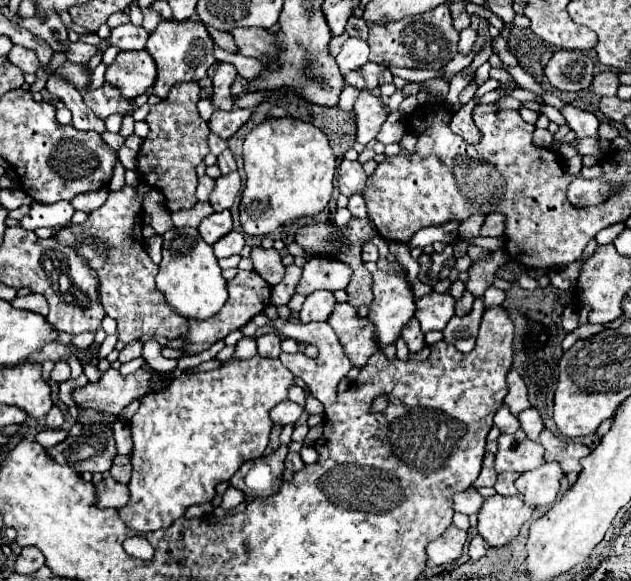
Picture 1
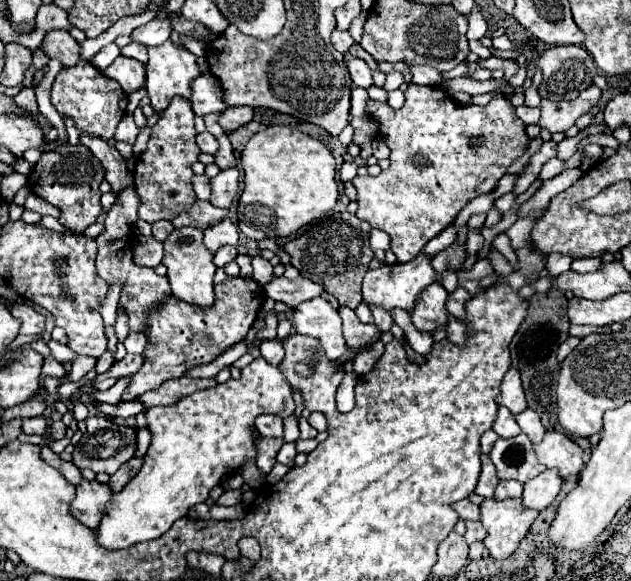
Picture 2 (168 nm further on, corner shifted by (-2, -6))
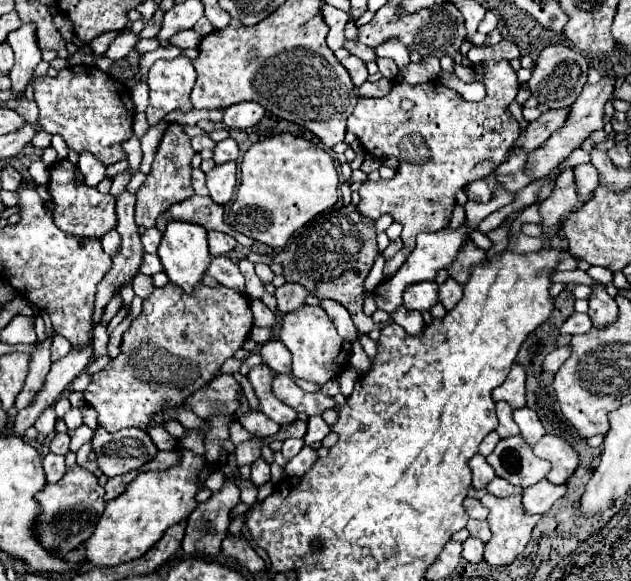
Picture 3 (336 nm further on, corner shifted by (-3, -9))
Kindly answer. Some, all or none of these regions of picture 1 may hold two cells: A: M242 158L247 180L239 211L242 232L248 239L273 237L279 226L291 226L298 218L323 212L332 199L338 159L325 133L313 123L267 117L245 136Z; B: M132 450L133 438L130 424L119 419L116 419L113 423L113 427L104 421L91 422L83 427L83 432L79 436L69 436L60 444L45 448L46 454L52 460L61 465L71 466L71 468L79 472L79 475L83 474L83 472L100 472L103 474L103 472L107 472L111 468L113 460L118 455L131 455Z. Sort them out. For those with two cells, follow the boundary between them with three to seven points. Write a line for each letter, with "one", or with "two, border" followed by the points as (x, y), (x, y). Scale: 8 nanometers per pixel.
A: one
B: two, border (112, 427), (115, 448), (118, 454)

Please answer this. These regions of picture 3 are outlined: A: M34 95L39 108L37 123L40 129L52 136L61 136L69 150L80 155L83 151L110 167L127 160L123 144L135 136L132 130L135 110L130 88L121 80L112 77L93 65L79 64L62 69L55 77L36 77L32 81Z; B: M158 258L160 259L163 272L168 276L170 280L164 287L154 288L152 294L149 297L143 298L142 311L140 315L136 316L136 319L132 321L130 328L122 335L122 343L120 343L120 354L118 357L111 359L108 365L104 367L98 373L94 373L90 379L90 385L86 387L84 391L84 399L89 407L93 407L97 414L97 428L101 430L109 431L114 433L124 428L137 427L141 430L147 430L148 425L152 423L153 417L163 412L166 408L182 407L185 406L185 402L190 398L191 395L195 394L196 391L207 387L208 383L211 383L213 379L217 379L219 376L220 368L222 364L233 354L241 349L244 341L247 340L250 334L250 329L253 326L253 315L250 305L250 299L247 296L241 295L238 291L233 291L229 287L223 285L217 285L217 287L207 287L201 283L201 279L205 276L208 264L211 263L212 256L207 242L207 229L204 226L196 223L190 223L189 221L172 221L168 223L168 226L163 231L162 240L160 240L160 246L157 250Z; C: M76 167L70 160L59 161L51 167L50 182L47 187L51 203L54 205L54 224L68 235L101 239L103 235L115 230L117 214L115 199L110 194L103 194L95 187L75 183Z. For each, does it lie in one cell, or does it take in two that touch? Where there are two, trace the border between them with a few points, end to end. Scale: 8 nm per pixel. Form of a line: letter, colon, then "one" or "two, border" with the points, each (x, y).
A: one
B: two, border (170, 282), (188, 292), (200, 282)
C: one

